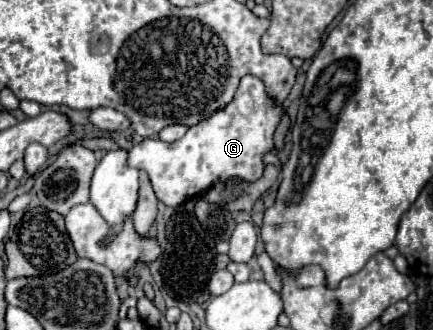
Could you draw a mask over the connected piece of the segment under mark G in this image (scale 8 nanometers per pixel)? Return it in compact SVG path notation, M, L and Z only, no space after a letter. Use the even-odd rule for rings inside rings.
M247 75L239 83L235 99L225 109L219 109L209 119L189 127L175 143L165 143L155 137L143 139L127 151L127 165L145 169L155 195L165 205L177 207L195 197L197 191L211 187L215 181L227 181L231 177L241 177L243 181L259 179L265 167L263 155L273 149L273 133L281 117L281 105L271 105L263 83L257 77Z

